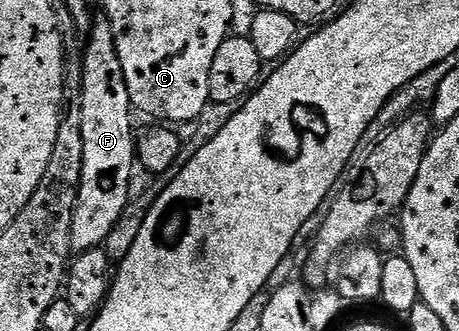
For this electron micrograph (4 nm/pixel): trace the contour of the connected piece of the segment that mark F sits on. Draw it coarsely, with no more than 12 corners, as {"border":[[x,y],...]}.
{"border":[[109,21],[88,29],[74,253],[119,222],[135,131]]}

